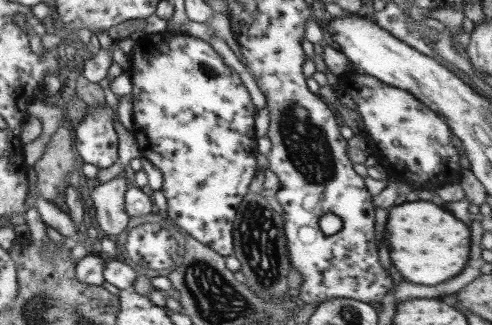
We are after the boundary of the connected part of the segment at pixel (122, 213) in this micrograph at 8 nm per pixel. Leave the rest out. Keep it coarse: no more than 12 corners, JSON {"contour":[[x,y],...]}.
{"contour":[[121,177],[87,192],[99,230],[116,238],[131,219]]}

